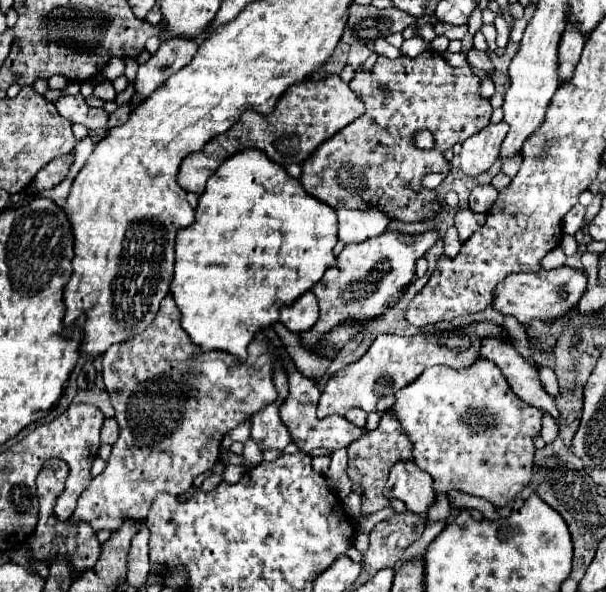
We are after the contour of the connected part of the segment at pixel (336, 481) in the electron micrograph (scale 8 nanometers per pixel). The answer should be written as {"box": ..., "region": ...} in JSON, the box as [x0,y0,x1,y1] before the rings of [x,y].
{"box":[326,450,353,499],"region":[[[346,450],[332,452],[332,464],[326,472],[327,486],[330,490],[336,492],[340,499],[344,499],[352,492],[353,482],[347,476],[347,466]]]}

